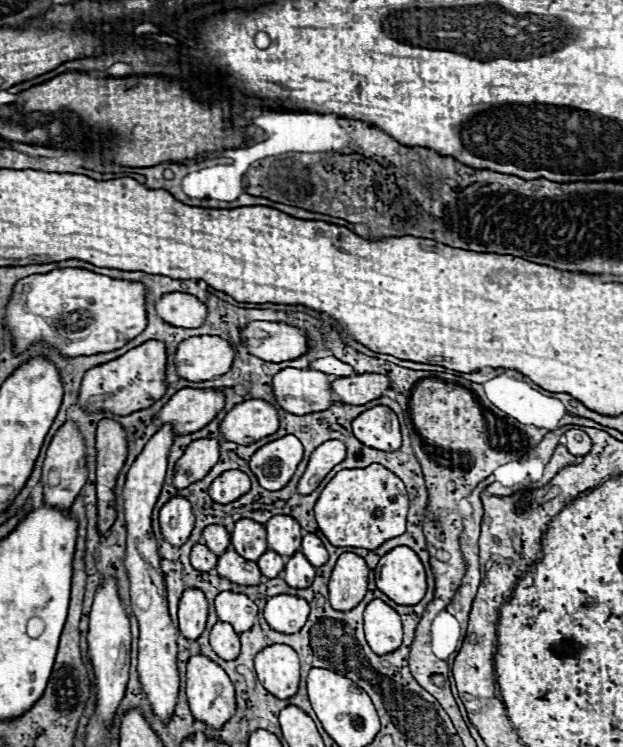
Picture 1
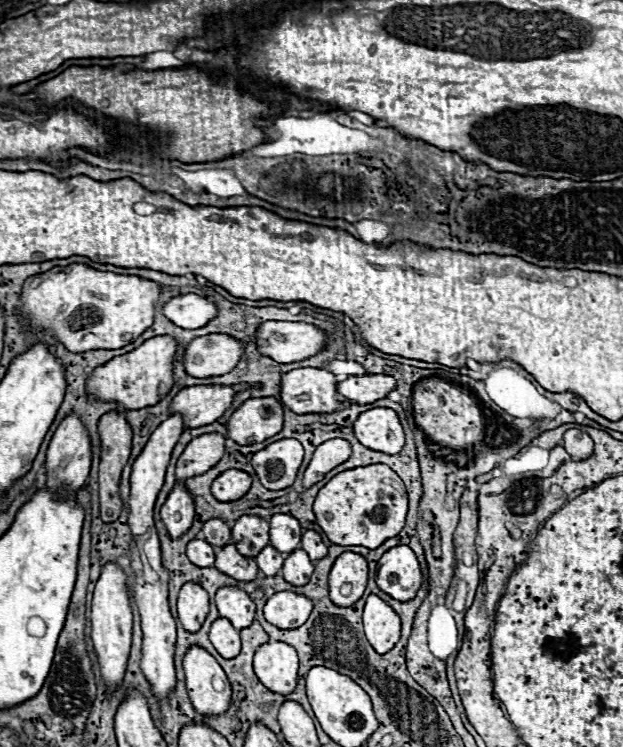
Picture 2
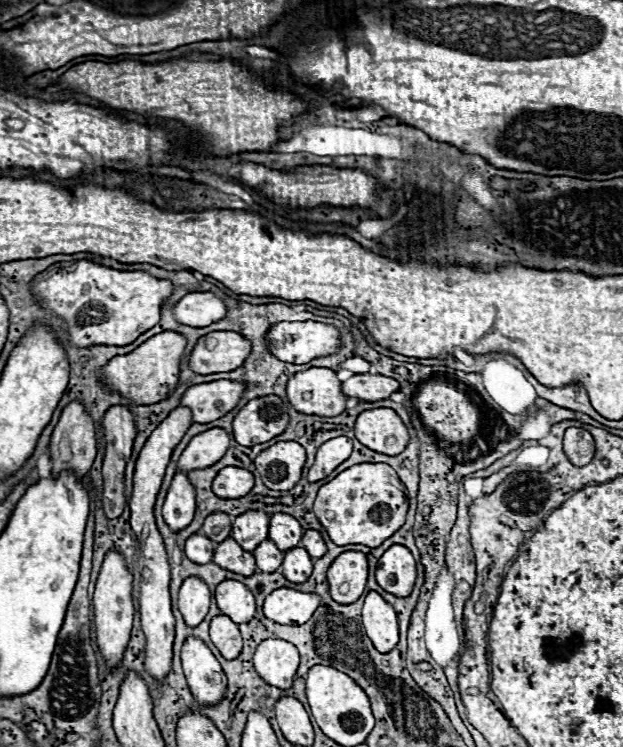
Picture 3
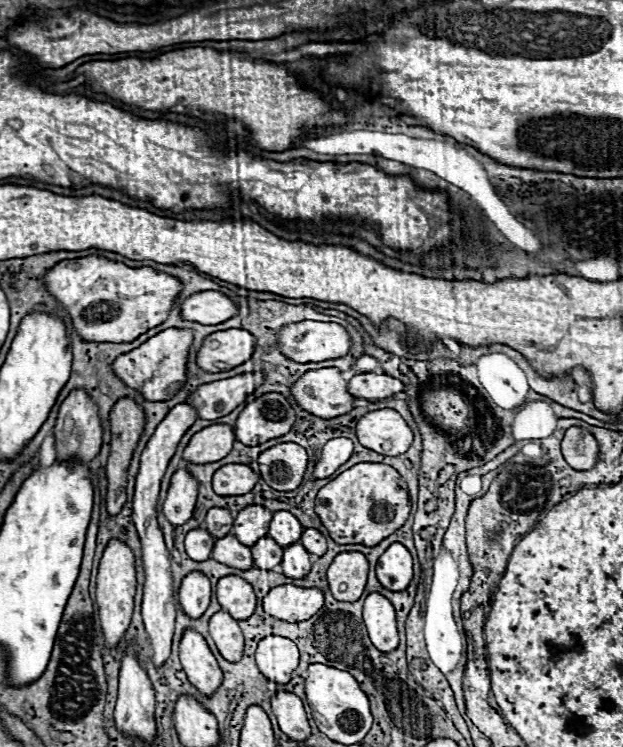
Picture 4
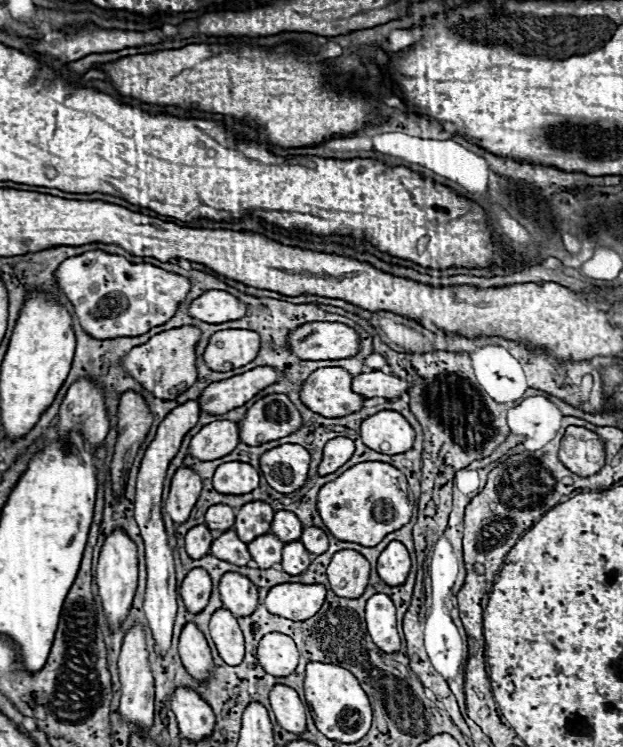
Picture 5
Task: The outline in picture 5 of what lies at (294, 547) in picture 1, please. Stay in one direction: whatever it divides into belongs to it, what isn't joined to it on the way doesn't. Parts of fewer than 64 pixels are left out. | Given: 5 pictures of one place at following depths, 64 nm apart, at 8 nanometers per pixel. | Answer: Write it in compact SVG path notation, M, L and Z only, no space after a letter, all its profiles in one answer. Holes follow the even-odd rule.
M278 510L274 514L274 520L272 520L272 526L270 526L270 534L278 536L284 544L288 542L294 542L294 540L300 540L300 534L302 534L304 526L300 524L300 520L288 512L288 510Z

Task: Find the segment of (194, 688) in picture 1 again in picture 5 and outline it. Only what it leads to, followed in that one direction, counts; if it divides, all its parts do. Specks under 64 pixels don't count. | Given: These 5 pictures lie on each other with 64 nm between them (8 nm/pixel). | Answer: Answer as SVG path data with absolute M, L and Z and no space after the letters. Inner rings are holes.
M188 622L182 628L178 652L180 652L184 668L188 670L188 674L194 680L200 680L200 684L204 684L204 680L212 678L214 660L210 654L210 646L208 646L204 634L196 628L196 624Z

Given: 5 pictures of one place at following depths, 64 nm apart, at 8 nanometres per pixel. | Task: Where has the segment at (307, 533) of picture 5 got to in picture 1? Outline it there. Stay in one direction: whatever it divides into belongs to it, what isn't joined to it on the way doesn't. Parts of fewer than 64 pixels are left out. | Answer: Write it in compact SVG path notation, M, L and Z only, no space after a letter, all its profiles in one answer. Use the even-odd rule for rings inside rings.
M306 534L302 538L302 546L300 546L300 552L308 558L308 562L312 566L320 566L320 564L326 564L328 562L328 552L322 544L322 540L316 536L316 534Z

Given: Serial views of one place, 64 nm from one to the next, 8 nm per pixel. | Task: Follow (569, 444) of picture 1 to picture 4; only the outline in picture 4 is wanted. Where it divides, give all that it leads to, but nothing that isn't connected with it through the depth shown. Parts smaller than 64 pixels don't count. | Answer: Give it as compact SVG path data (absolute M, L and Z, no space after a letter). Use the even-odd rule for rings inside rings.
M568 428L562 440L562 454L574 470L590 470L598 460L598 442L584 428Z

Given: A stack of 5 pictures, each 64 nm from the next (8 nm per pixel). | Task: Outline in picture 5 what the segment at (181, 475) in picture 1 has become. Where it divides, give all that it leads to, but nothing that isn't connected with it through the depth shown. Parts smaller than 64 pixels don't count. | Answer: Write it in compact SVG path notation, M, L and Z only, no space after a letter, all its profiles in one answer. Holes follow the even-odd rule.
M220 420L206 424L196 436L192 436L188 456L196 460L218 460L230 454L238 446L238 424Z

